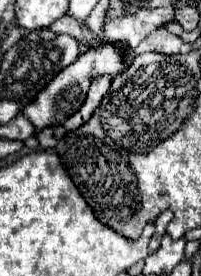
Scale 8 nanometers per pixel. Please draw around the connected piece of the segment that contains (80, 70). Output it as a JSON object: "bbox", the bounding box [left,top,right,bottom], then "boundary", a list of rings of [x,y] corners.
{"bbox":[21,42,129,130],"boundary":[[[107,42],[99,44],[97,48],[89,48],[85,54],[81,54],[77,58],[77,62],[73,62],[71,66],[61,70],[61,74],[57,74],[57,78],[53,78],[53,82],[49,82],[49,86],[45,86],[45,90],[41,90],[41,96],[37,96],[33,100],[33,104],[25,106],[21,110],[21,114],[25,114],[37,130],[65,122],[71,114],[75,114],[81,108],[93,80],[97,80],[101,76],[115,78],[129,66],[129,62],[125,62],[125,54],[127,54],[127,46],[117,46],[117,44],[107,44]]]}

